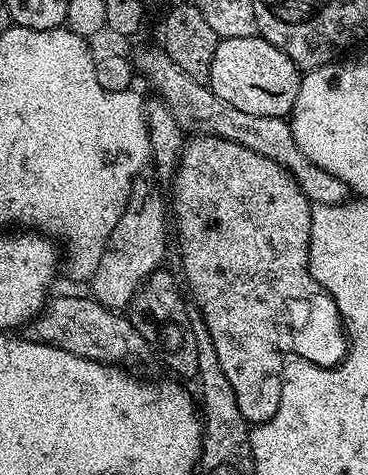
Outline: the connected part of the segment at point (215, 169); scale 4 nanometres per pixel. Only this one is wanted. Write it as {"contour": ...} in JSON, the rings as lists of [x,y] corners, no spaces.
{"contour":[[[193,136],[185,144],[172,183],[170,217],[175,232],[180,232],[187,292],[190,297],[192,292],[191,300],[201,309],[206,331],[214,339],[214,351],[218,351],[218,363],[222,363],[230,387],[234,387],[238,411],[253,426],[261,425],[278,411],[282,399],[284,353],[312,365],[335,367],[350,348],[335,299],[314,280],[308,266],[313,204],[291,173],[274,159],[221,137]]]}

